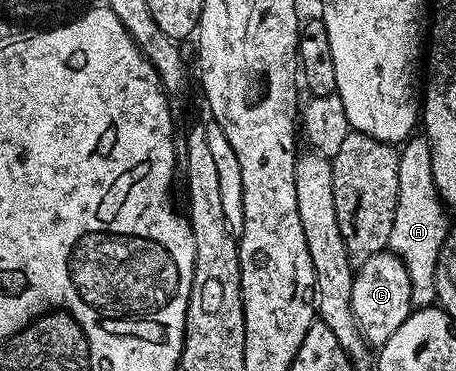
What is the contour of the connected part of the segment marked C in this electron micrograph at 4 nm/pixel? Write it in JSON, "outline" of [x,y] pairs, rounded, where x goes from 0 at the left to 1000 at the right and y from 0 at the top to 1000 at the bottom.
{"outline":[[[857,679],[822,685],[811,701],[787,709],[772,744],[770,827],[794,906],[809,935],[831,938],[882,884],[882,863],[901,852],[908,833],[901,809],[899,733],[873,687]]]}

